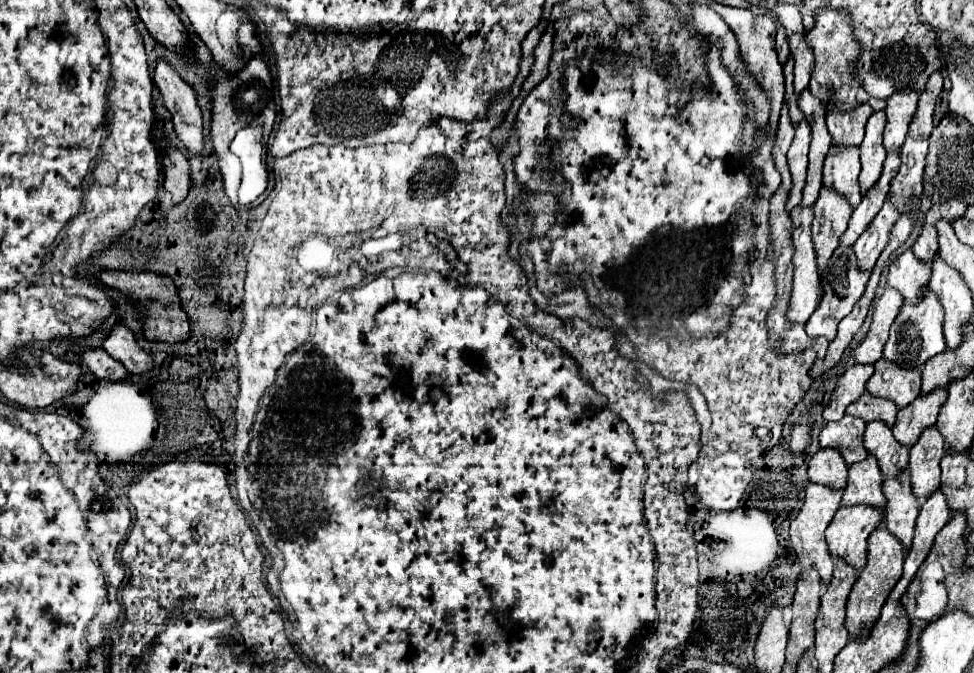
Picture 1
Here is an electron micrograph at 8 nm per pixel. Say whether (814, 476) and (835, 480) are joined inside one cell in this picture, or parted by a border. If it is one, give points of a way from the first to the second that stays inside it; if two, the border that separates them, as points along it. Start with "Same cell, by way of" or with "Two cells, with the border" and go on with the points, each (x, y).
Same cell, by way of (825, 477)

